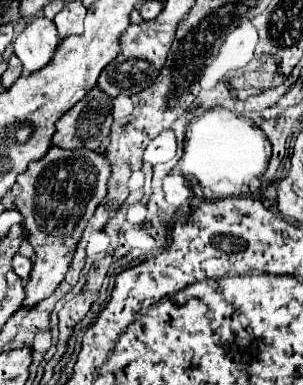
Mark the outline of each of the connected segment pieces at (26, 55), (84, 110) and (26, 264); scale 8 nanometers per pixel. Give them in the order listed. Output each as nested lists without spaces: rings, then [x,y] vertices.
[[[44,16],[32,18],[32,22],[14,40],[14,54],[20,58],[26,72],[44,68],[60,42],[56,26]]]
[[[92,88],[72,110],[68,110],[58,122],[56,132],[52,136],[52,144],[66,150],[88,148],[88,150],[102,150],[104,142],[108,140],[112,126],[112,98],[106,96],[100,88]]]
[[[16,254],[14,260],[12,260],[12,266],[14,266],[14,272],[16,272],[22,280],[26,280],[26,278],[28,278],[28,272],[32,270],[32,260]]]

